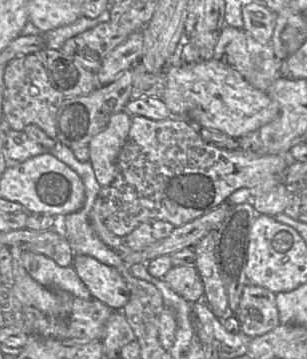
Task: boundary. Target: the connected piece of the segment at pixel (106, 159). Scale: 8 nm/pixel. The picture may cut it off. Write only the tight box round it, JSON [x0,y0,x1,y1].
[88,111,132,187]

